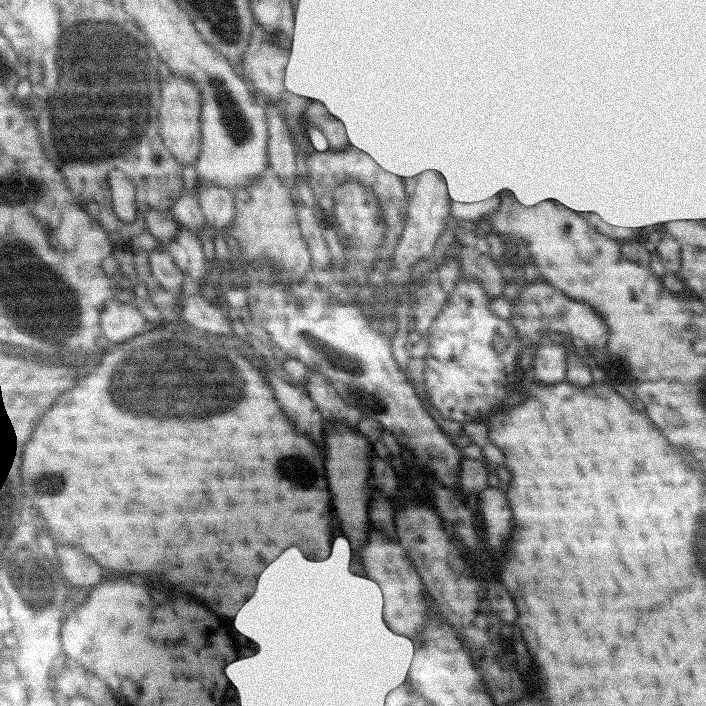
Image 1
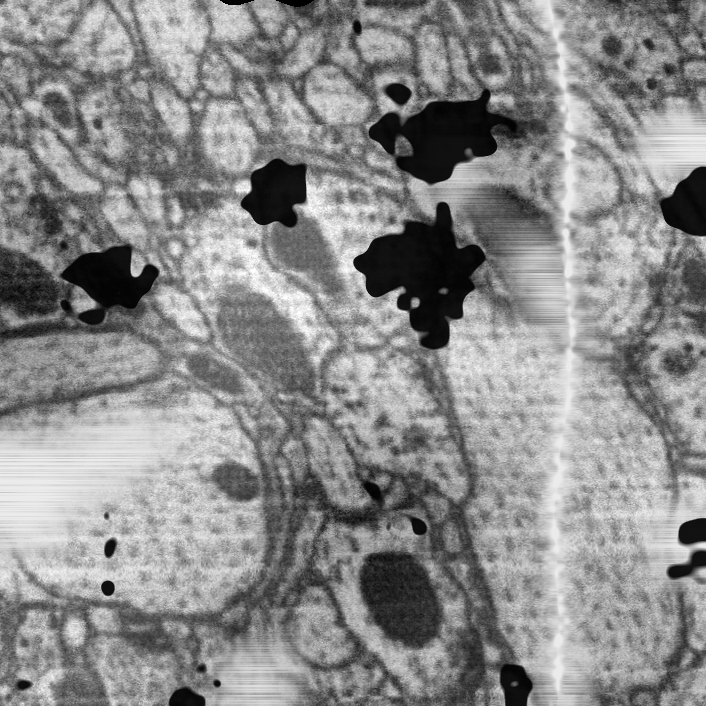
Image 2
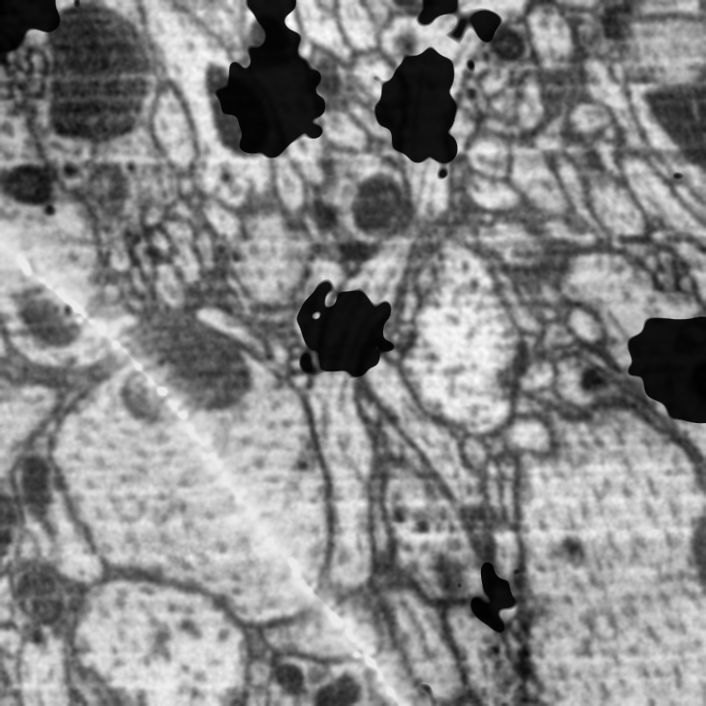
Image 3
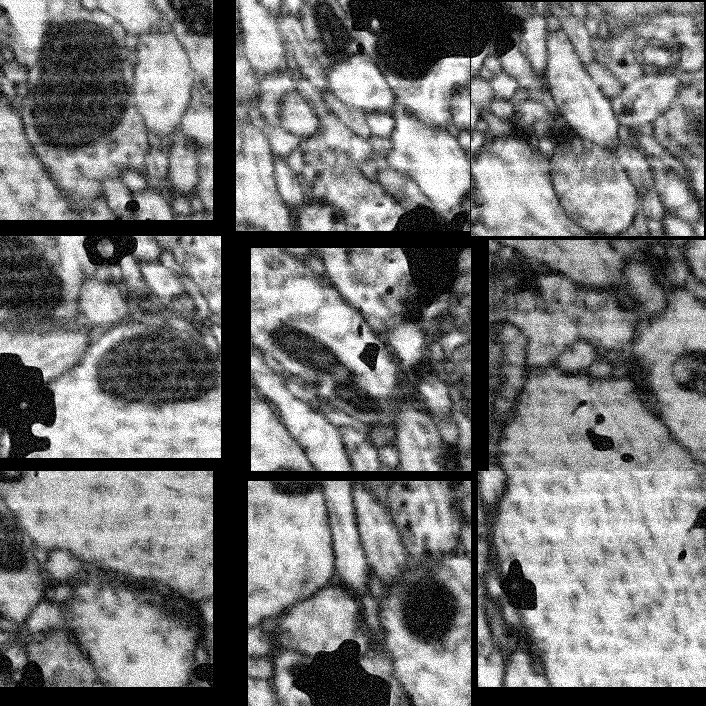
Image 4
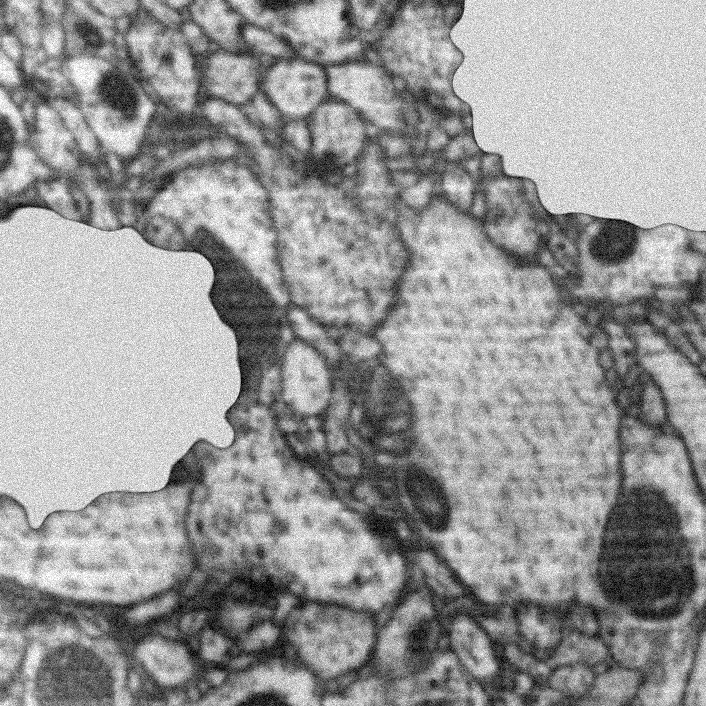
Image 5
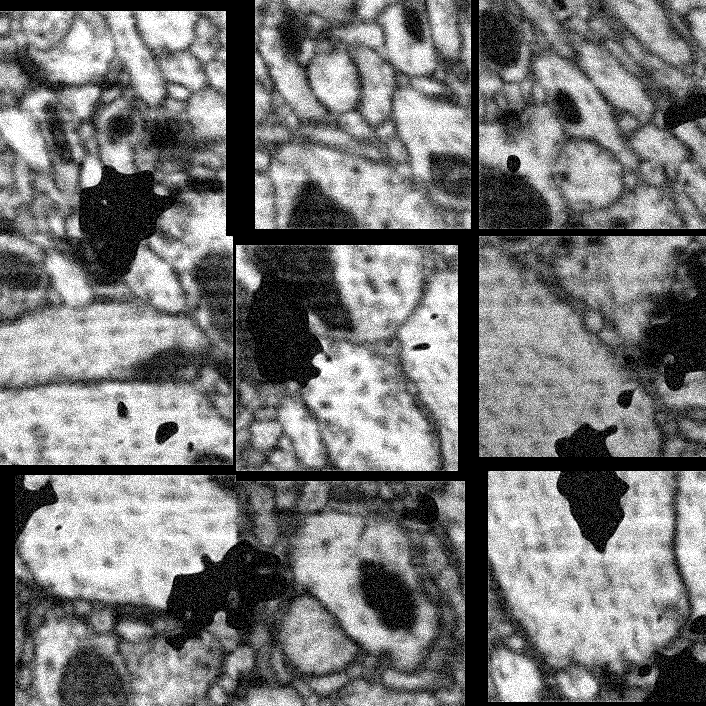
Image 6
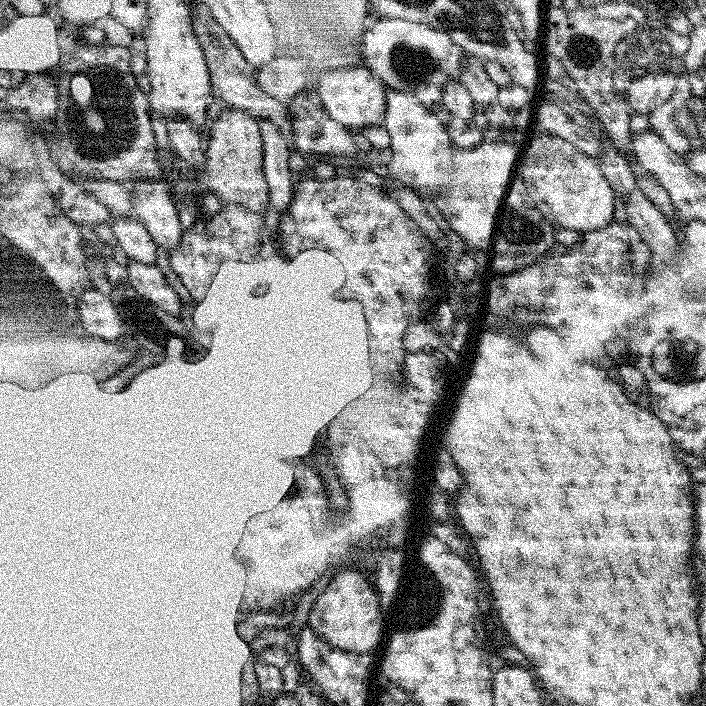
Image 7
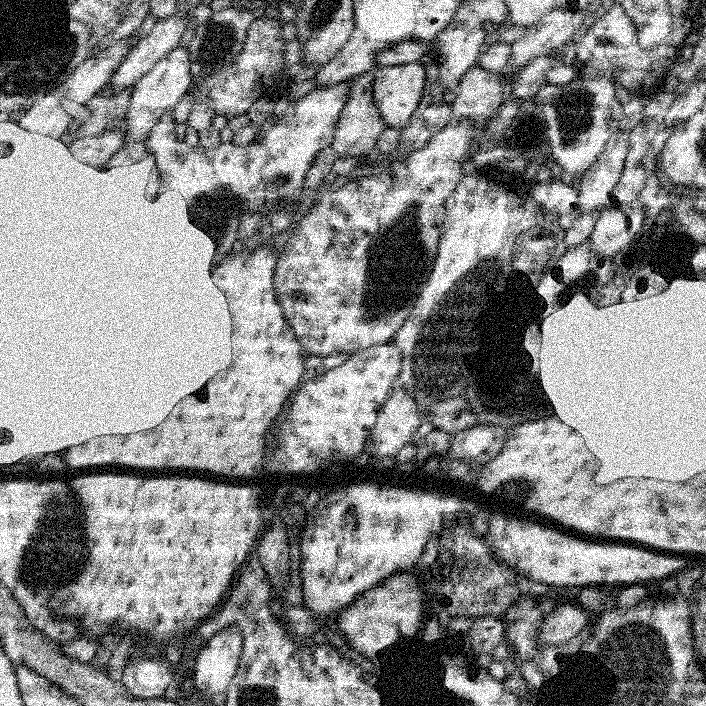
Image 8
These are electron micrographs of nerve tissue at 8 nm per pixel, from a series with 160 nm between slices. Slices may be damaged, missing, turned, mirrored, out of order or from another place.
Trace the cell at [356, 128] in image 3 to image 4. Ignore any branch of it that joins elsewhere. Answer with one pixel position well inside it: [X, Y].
[298, 117]

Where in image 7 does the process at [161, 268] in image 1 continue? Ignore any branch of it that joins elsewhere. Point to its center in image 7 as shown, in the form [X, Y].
[131, 235]

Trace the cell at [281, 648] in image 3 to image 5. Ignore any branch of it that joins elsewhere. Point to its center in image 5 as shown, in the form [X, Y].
[331, 641]

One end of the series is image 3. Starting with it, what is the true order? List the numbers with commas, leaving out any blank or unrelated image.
3, 1, 4, 7, 2, 6, 8, 5

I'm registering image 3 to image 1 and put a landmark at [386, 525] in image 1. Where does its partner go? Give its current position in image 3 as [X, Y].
[379, 517]

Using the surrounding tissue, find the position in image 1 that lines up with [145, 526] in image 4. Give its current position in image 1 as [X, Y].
[168, 546]

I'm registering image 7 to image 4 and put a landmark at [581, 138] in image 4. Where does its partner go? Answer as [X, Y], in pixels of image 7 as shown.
[558, 139]

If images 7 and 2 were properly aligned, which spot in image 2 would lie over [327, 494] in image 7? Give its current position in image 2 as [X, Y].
[305, 490]

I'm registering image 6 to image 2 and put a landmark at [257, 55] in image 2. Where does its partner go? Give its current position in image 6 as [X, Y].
[276, 40]

